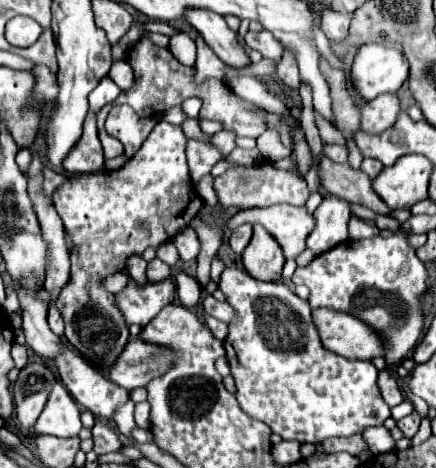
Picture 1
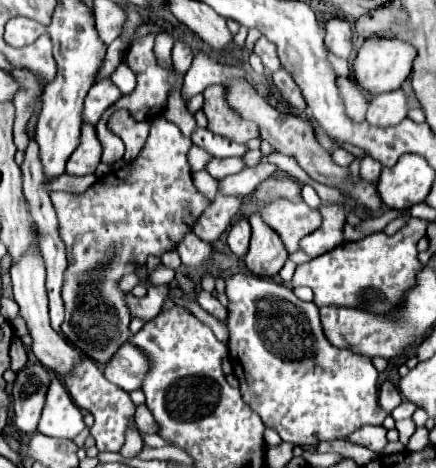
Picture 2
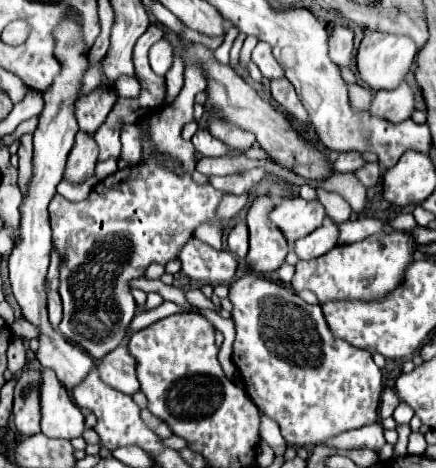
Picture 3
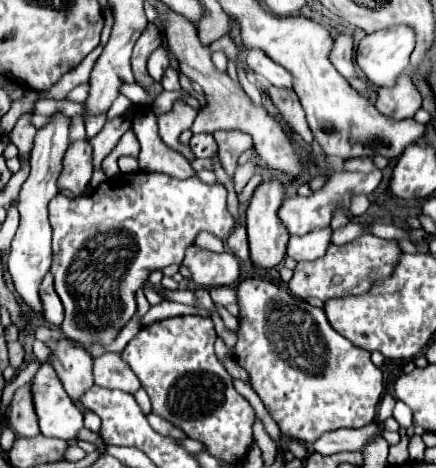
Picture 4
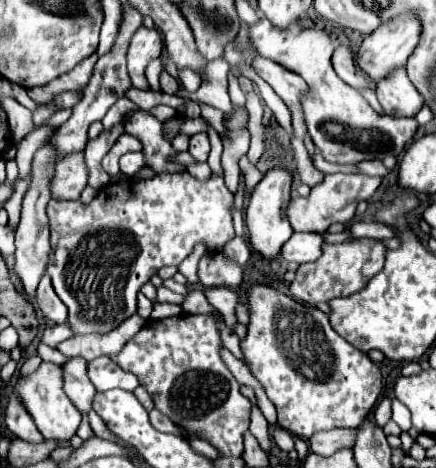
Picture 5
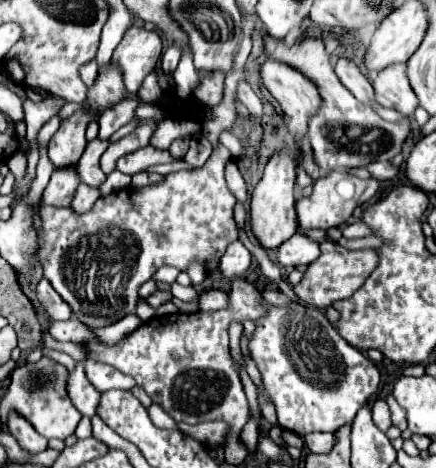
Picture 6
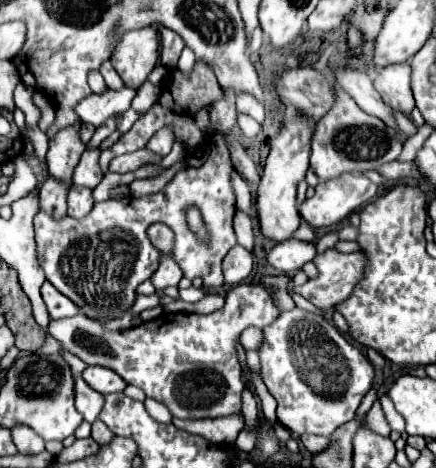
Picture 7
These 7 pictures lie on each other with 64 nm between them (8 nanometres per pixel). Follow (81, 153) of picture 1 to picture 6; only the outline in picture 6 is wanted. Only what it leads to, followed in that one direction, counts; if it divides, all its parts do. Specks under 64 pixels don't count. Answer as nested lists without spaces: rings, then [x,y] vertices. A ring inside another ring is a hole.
[[[74,166],[64,168],[64,172],[54,172],[42,194],[42,204],[50,204],[56,208],[70,206],[78,184],[80,184],[80,180],[76,180]]]

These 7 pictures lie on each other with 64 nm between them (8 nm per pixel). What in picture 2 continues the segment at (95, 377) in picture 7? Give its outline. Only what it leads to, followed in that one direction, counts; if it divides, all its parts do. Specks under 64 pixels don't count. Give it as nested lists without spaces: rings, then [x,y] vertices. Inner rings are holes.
[[[130,342],[120,346],[104,368],[104,376],[126,392],[140,388],[144,372],[148,372],[148,362],[140,356],[140,352],[136,352],[136,348],[132,348]]]

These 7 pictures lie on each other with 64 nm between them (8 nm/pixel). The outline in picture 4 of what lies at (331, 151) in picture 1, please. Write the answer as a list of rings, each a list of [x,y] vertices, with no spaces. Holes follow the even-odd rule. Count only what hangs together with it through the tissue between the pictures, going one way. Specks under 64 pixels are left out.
[[[364,158],[364,160],[348,160],[348,162],[344,162],[344,170],[372,172],[372,170],[376,170],[376,164],[370,158]]]

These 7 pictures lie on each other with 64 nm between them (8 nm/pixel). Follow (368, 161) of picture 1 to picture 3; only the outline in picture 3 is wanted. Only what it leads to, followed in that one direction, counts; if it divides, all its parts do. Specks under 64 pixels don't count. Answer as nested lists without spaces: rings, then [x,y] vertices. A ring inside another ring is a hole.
[[[368,162],[368,168],[360,168],[360,172],[356,172],[356,178],[358,178],[366,188],[372,188],[372,186],[378,184],[380,174],[382,174],[382,172],[380,172],[380,166]]]

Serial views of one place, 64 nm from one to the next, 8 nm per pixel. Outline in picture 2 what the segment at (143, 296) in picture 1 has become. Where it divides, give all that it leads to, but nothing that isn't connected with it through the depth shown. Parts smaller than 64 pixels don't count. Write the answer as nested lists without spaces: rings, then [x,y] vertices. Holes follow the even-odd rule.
[[[154,286],[148,290],[148,294],[144,298],[134,298],[132,294],[128,294],[128,306],[132,316],[140,316],[144,320],[152,320],[154,316],[158,316],[164,300],[168,298],[168,286]]]

